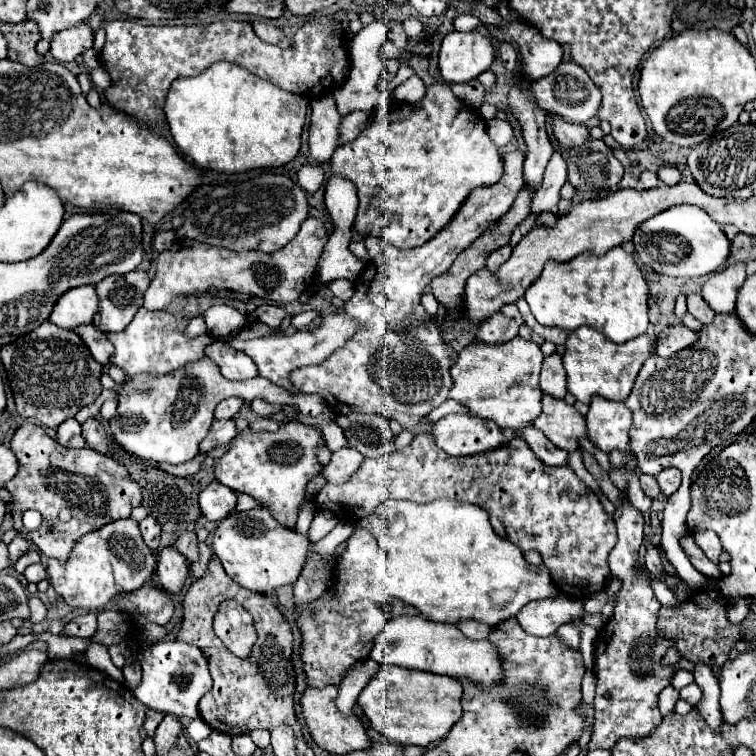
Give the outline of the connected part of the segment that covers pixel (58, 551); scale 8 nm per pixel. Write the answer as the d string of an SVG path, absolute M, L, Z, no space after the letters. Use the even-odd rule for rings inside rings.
M24 422L12 438L12 450L20 462L18 474L6 484L8 492L14 496L14 528L48 558L66 562L70 550L84 534L114 520L130 518L132 508L142 504L142 490L130 478L124 464L90 448L74 450L60 446L38 424ZM28 508L42 514L42 524L34 532L22 526L20 514ZM62 510L70 510L70 516L60 516Z

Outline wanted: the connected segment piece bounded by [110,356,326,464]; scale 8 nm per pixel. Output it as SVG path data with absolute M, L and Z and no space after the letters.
M204 356L198 362L186 364L180 370L152 376L152 374L138 374L128 376L128 380L116 388L118 392L118 410L116 416L110 420L110 432L114 440L128 452L154 462L168 462L168 464L182 464L194 458L200 452L200 442L210 430L214 420L214 408L230 398L240 396L244 402L252 402L254 398L262 398L270 404L292 404L306 416L320 414L326 404L318 394L292 394L274 386L270 380L256 376L244 382L226 380L220 374L220 368Z

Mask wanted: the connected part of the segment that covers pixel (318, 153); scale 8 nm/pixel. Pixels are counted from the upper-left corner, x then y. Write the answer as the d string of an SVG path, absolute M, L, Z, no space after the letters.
M332 94L312 100L310 116L310 156L316 164L324 164L338 148L338 130L342 116L336 110Z

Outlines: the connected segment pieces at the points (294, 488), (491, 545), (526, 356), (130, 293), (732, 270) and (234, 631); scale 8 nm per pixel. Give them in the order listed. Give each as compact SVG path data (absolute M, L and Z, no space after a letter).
M286 422L278 432L244 430L222 460L216 462L216 480L236 492L254 496L282 526L294 528L298 508L306 498L306 484L322 472L322 464L316 458L316 448L320 446L324 446L320 432L302 422Z
M434 500L430 504L416 502L384 502L374 514L364 516L356 526L374 534L388 556L390 578L386 580L386 590L390 596L416 606L424 618L434 622L456 624L460 620L478 620L496 626L520 612L532 600L552 598L558 594L544 564L530 566L524 554L510 540L498 536L488 520L488 512L470 502L458 500Z
M520 336L502 344L472 342L458 354L458 360L450 368L454 380L450 398L466 404L474 416L490 418L504 430L518 430L532 424L542 412L542 390L538 386L542 360L540 346Z
M132 270L124 276L106 276L96 284L100 310L92 324L102 332L124 330L138 308L142 308L142 298L148 284L148 274L142 270Z
M736 262L720 272L714 272L710 280L702 286L702 298L710 304L714 312L734 312L736 294L746 280L746 264Z
M226 600L214 616L214 632L238 658L246 658L256 642L254 622L238 602Z

